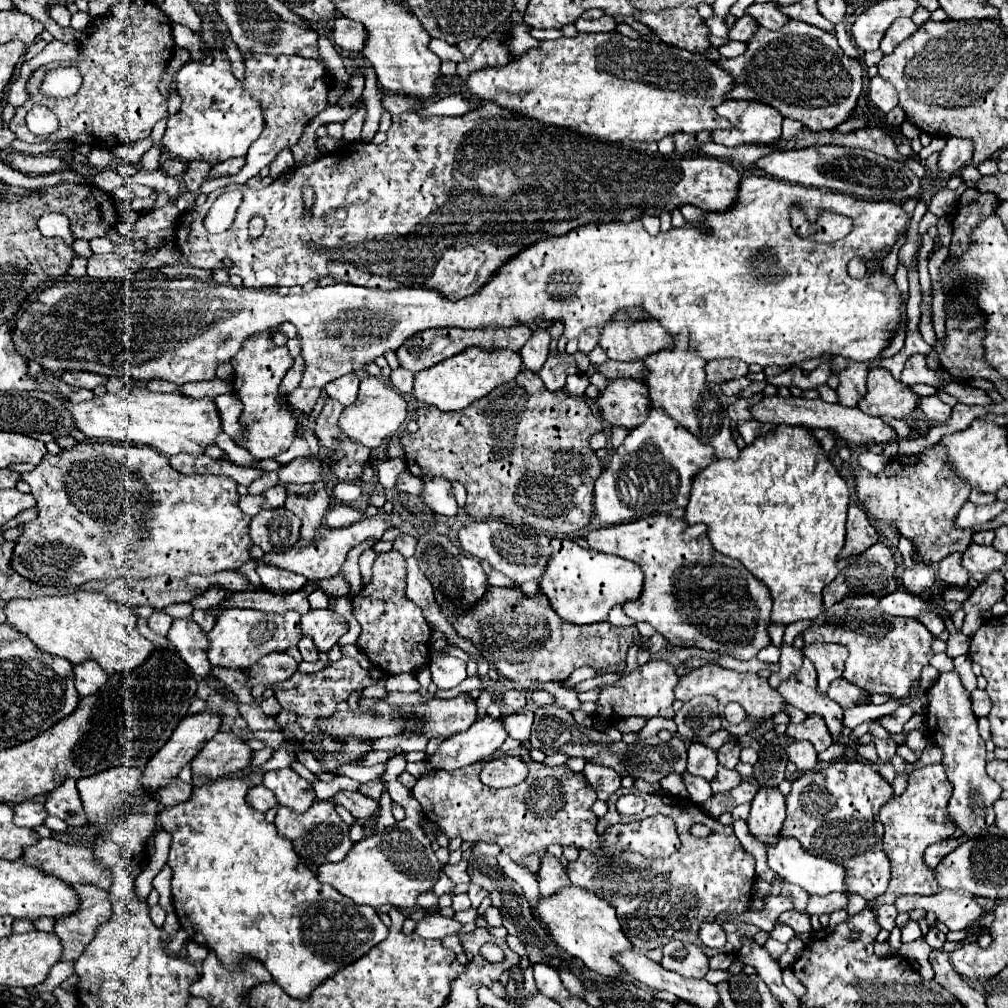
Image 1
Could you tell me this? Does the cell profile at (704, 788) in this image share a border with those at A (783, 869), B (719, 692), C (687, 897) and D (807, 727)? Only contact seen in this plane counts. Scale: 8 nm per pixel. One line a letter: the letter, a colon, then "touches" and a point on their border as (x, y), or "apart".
A: apart
B: apart
C: touches (694, 802)
D: apart

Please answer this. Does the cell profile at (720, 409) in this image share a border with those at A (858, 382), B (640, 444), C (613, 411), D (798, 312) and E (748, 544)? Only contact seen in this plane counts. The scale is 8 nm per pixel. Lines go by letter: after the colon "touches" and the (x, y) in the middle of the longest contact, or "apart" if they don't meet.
A: apart
B: touches (686, 429)
C: touches (648, 393)
D: touches (690, 344)
E: touches (729, 458)

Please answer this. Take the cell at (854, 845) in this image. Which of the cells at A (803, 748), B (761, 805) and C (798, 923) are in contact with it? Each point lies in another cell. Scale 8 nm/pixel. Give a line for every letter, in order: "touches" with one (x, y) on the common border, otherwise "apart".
A: touches (808, 771)
B: touches (785, 815)
C: apart

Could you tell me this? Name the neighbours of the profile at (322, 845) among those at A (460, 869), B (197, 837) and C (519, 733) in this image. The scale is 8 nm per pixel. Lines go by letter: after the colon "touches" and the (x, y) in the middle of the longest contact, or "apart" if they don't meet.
A: apart
B: touches (293, 848)
C: apart

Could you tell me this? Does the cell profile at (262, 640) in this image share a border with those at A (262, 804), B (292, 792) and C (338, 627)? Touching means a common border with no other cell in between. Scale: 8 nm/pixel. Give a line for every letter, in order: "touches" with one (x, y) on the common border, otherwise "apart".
A: apart
B: apart
C: touches (300, 625)

